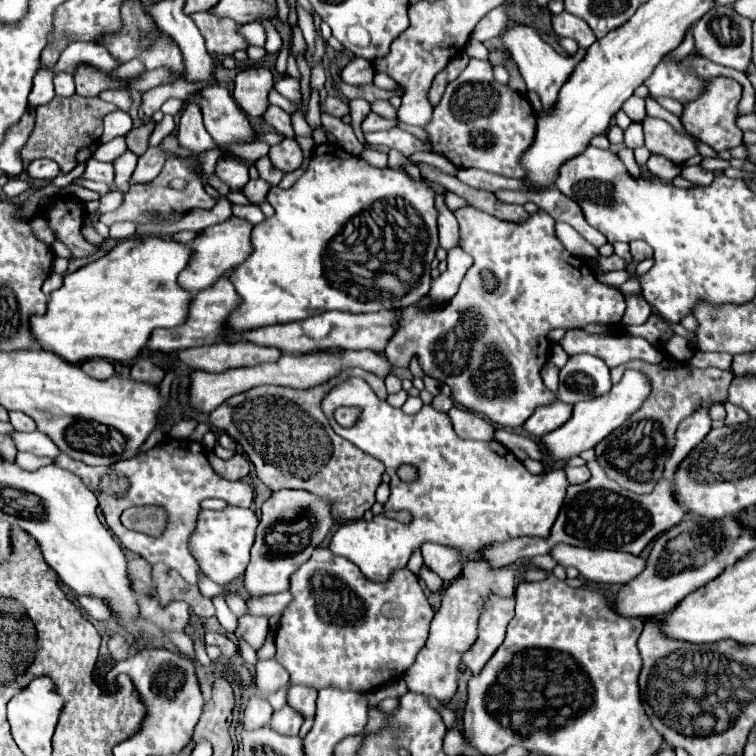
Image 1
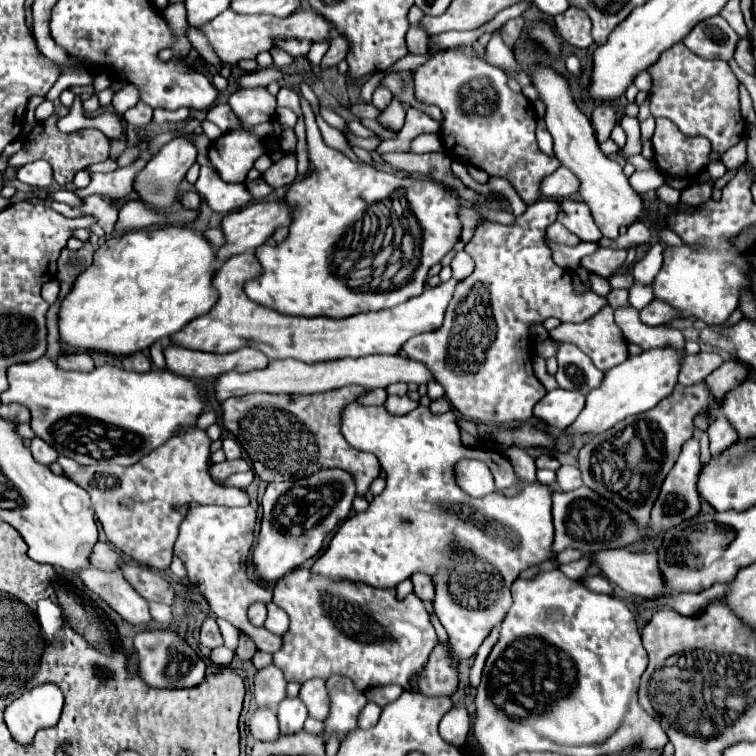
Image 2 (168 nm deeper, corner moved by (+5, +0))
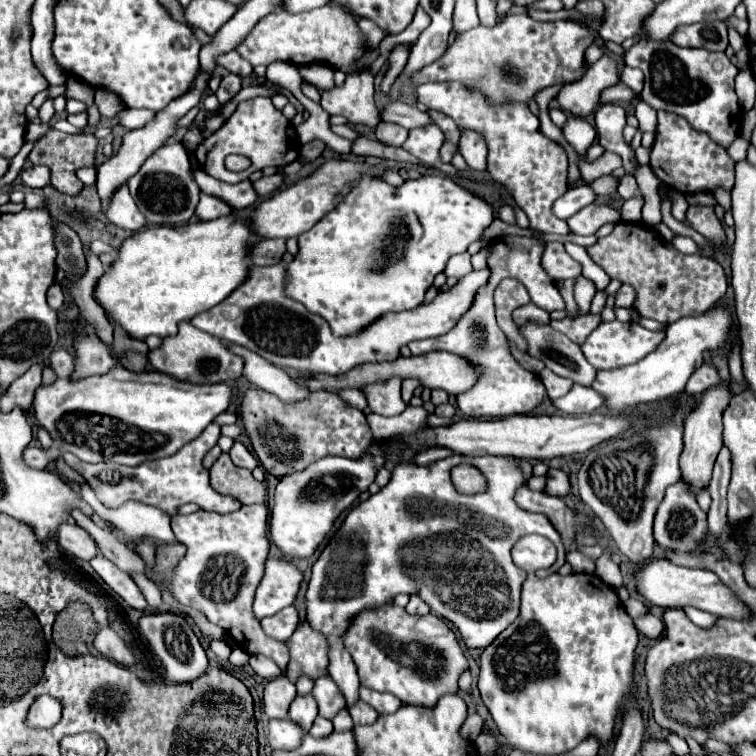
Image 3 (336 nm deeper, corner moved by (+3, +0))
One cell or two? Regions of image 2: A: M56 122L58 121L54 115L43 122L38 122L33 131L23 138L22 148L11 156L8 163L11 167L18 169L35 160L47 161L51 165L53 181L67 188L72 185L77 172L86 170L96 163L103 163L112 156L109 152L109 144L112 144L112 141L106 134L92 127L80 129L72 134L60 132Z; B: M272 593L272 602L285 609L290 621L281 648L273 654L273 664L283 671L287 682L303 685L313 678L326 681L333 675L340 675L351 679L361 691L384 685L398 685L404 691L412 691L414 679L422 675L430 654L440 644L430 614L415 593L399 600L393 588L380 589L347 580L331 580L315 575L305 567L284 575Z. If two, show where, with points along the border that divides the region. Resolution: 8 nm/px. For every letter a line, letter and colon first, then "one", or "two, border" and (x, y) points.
A: one
B: one

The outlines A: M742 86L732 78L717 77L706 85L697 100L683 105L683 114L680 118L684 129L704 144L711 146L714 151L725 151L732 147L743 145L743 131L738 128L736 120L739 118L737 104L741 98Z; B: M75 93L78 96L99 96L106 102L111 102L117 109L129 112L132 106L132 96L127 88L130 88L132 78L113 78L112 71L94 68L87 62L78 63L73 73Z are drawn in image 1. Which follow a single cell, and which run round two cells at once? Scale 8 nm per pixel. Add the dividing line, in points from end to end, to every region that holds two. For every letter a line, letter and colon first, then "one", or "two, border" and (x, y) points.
A: one
B: two, border (126, 89), (104, 89), (99, 95)

